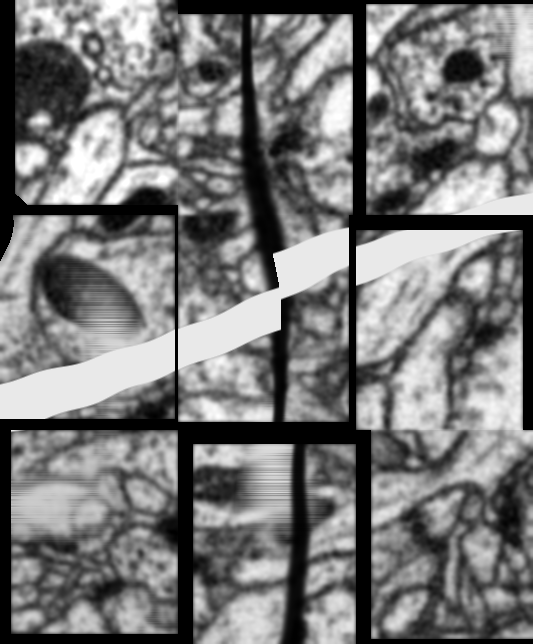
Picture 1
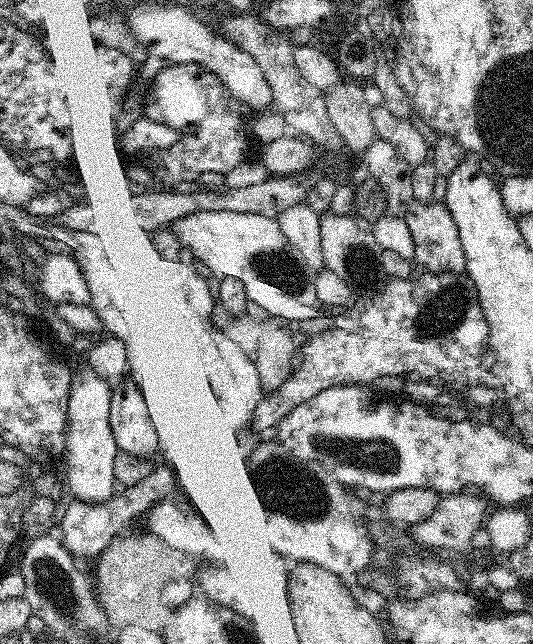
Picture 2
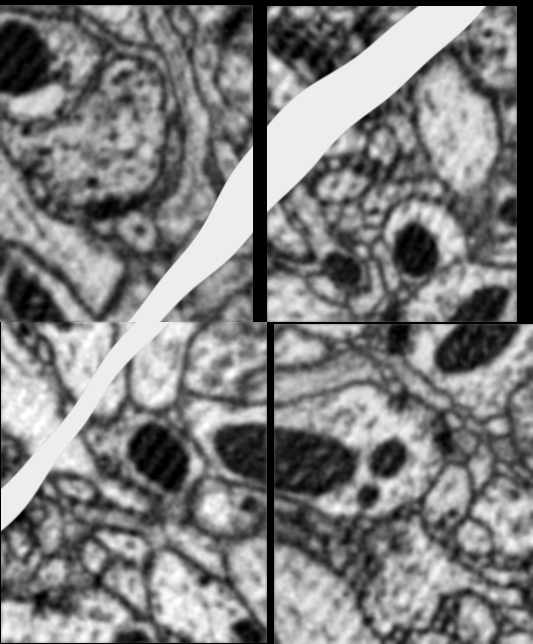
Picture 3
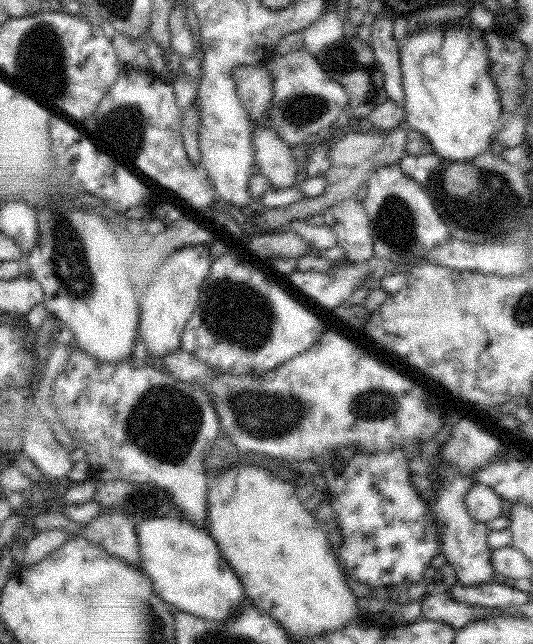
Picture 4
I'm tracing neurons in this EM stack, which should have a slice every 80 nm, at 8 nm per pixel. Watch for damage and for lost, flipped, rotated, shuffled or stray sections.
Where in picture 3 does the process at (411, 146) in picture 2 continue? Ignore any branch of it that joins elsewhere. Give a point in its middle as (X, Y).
(285, 90)

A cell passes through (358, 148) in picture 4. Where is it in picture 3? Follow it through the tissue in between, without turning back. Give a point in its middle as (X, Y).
(349, 183)

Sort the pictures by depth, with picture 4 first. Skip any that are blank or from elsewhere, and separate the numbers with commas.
4, 3, 1, 2

